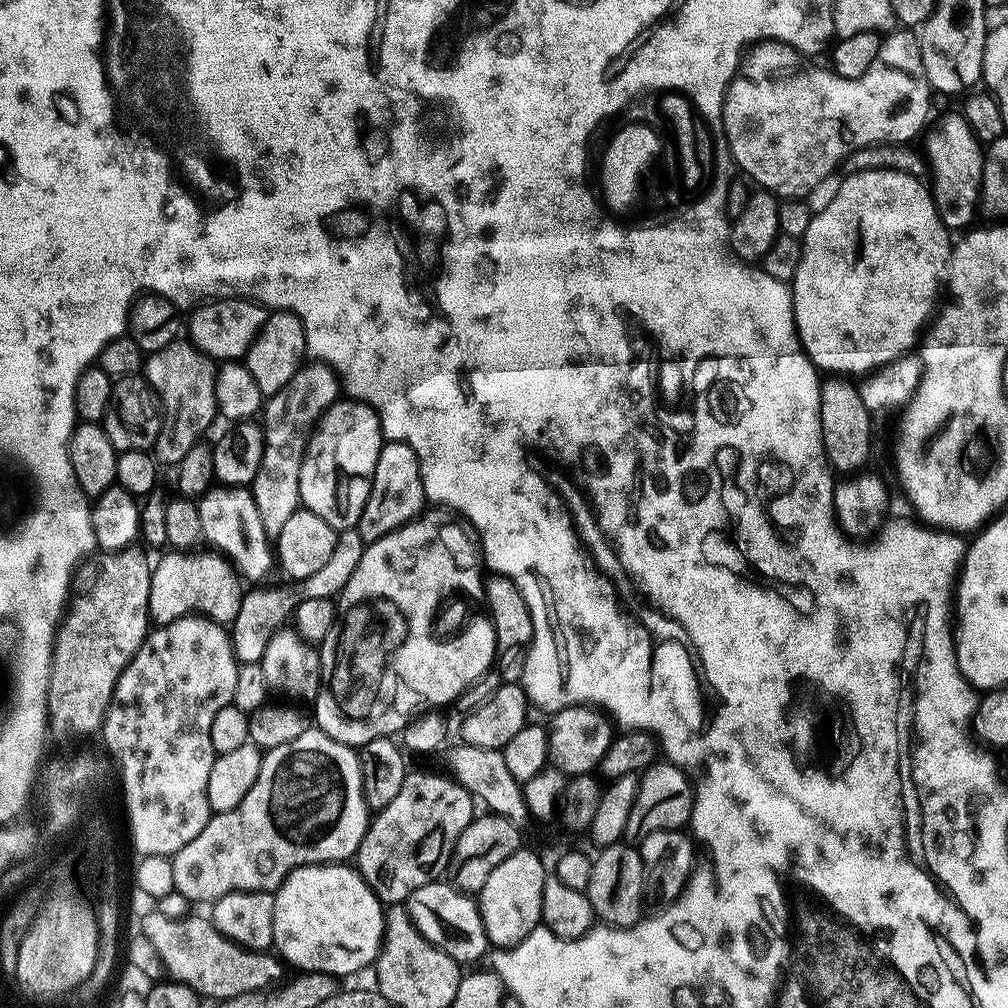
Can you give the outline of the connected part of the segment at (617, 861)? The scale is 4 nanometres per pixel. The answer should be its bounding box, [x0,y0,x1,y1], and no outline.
[587,842,646,928]

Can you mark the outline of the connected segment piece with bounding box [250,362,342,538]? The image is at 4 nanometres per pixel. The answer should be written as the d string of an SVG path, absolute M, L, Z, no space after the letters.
M305 363L286 382L278 394L267 397L262 409L264 449L258 474L253 478L250 491L258 506L262 526L270 538L275 538L283 524L294 514L300 503L300 471L308 440L327 408L332 407L342 396L342 381L329 364Z

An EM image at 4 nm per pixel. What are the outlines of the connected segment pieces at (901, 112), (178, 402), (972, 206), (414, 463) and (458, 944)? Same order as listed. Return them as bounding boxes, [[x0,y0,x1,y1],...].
[[724,31,934,198],[142,338,217,465],[926,114,984,230],[358,442,424,545],[406,882,490,966]]

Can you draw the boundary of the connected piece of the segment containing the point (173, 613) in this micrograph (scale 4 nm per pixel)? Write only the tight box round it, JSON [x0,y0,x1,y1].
[148,550,242,626]

